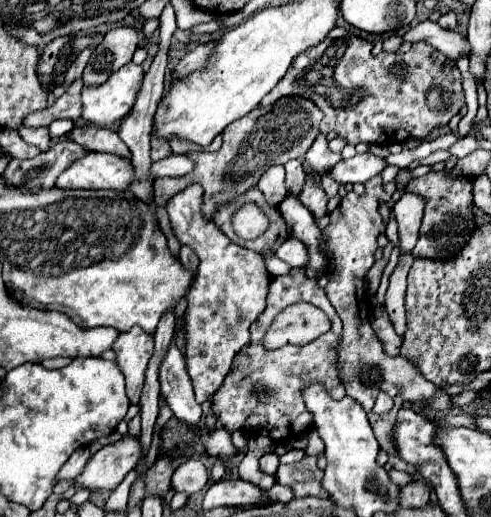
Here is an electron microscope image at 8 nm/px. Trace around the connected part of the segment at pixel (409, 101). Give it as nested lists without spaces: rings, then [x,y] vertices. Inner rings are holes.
[[[337,26],[327,34],[327,38],[323,42],[319,42],[317,46],[311,46],[309,50],[301,52],[293,60],[285,78],[281,78],[281,82],[261,100],[259,106],[269,106],[283,96],[301,96],[301,98],[311,100],[325,114],[319,130],[323,134],[335,132],[353,146],[357,146],[359,142],[393,144],[393,142],[405,142],[409,138],[425,138],[433,128],[447,124],[465,104],[463,90],[461,90],[461,74],[459,74],[455,60],[429,48],[425,42],[413,44],[411,50],[407,50],[403,54],[381,52],[381,54],[373,56],[369,40],[357,38],[357,36],[349,34],[345,28],[337,28]],[[433,88],[439,88],[447,96],[445,108],[431,110],[427,106],[425,96]]]

